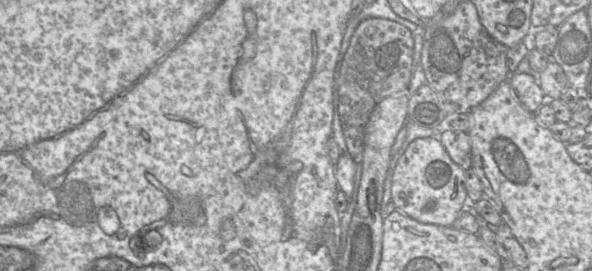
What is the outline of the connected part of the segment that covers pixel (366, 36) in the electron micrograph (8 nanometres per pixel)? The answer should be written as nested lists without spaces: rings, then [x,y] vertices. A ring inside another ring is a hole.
[[[369,18],[357,27],[337,74],[337,109],[347,151],[356,164],[362,162],[365,127],[377,104],[393,95],[408,94],[413,54],[413,34],[397,22]]]

